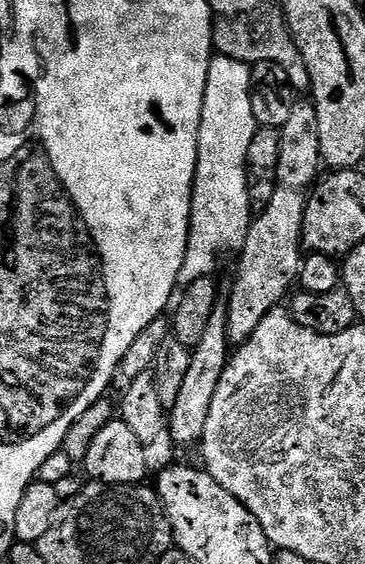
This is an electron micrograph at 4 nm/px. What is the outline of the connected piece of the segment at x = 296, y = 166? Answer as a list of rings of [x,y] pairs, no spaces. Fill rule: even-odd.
[[[295,102],[292,114],[288,121],[280,129],[280,161],[276,169],[276,181],[274,182],[274,192],[272,201],[268,201],[266,207],[261,208],[253,216],[248,237],[244,241],[238,259],[238,272],[234,275],[234,292],[230,295],[230,300],[225,300],[227,309],[227,337],[231,344],[241,345],[256,333],[256,325],[268,317],[279,306],[282,298],[285,300],[291,294],[290,286],[298,283],[298,271],[302,268],[304,258],[304,248],[302,245],[302,230],[304,229],[304,209],[310,200],[310,193],[314,189],[314,184],[320,178],[320,133],[318,132],[318,122],[316,121],[316,109],[313,102]]]

